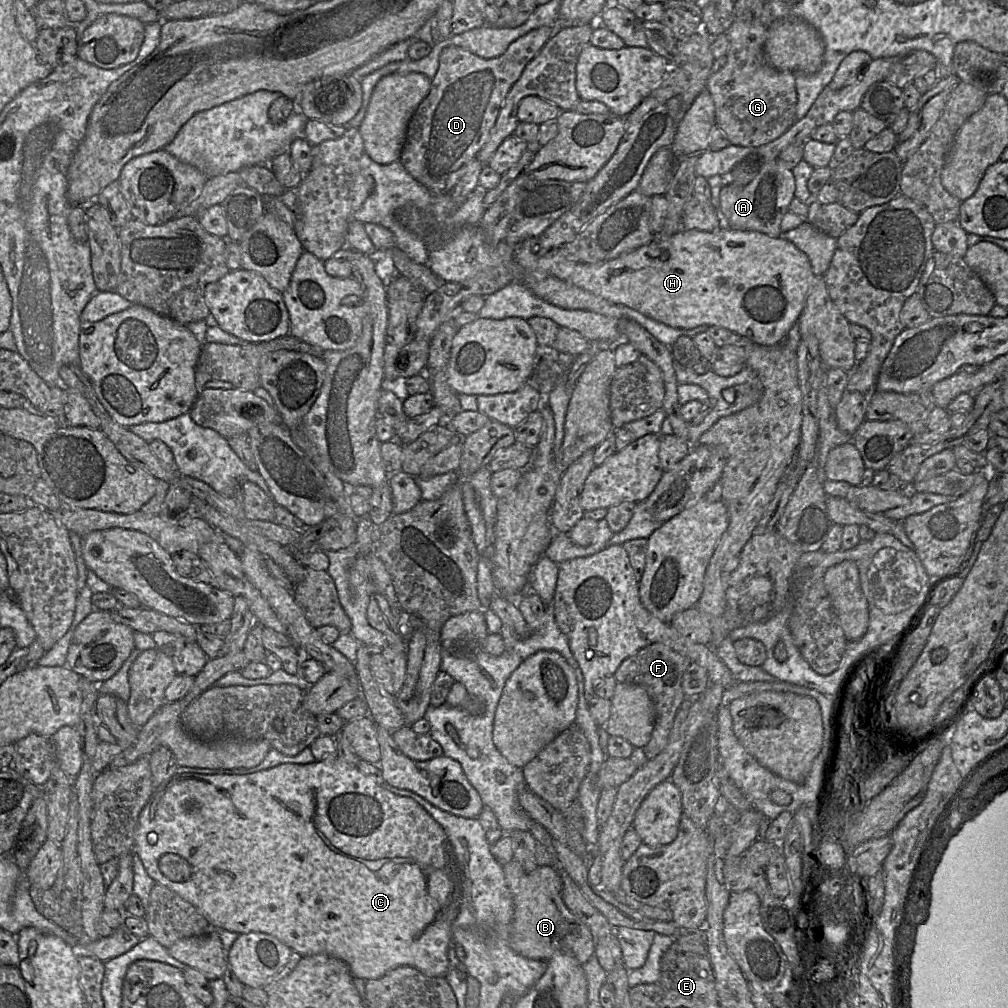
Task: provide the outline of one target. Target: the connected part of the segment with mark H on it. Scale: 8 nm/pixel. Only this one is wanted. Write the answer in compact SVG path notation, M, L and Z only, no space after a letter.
M723 224L713 231L701 231L695 229L682 229L669 238L656 238L636 250L622 254L621 256L595 264L585 264L568 260L560 249L553 249L546 255L537 260L535 271L526 273L525 276L533 277L536 280L543 280L548 276L572 283L582 289L592 292L612 303L632 308L645 316L656 321L662 322L668 326L680 329L692 329L698 326L719 326L729 329L742 337L749 338L753 343L762 346L780 345L786 338L789 330L798 321L807 298L807 295L813 286L816 275L813 273L808 256L799 250L792 242L782 237L771 237L767 234L751 230L737 230Z

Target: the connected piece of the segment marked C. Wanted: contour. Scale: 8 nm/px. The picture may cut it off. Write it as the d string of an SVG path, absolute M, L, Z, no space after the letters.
M341 759L309 764L280 764L247 775L175 775L155 788L139 815L133 853L139 856L148 875L195 906L217 929L238 934L270 934L301 956L327 954L343 961L353 977L370 980L390 970L409 966L427 977L444 977L449 968L448 947L452 924L458 915L464 890L464 873L442 826L416 801L399 796L363 775L355 765Z

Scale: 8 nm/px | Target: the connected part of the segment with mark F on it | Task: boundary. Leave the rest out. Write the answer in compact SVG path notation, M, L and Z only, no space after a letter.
M656 642L624 659L613 674L618 683L643 686L651 697L655 709L655 722L650 741L643 747L648 760L656 757L667 746L676 713L686 697L682 687L682 679L691 663L689 658L663 643Z

